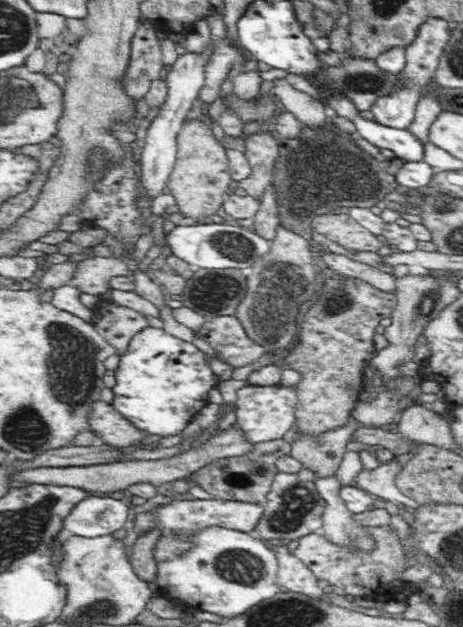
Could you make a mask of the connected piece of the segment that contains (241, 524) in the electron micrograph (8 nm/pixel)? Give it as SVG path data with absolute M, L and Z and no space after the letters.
M173 496L173 501L169 504L159 505L154 507L150 511L140 512L136 514L135 528L133 530L134 536L138 536L145 529L150 526L159 526L161 530L160 538L153 546L154 560L158 562L164 562L166 558L174 558L186 550L190 550L190 541L184 541L184 539L178 539L174 532L187 532L187 534L194 534L198 530L204 530L208 526L220 526L222 528L230 530L239 530L244 533L252 533L258 520L263 515L264 506L260 504L252 504L251 502L238 502L236 500L224 500L224 499L191 499L186 500L184 497Z

